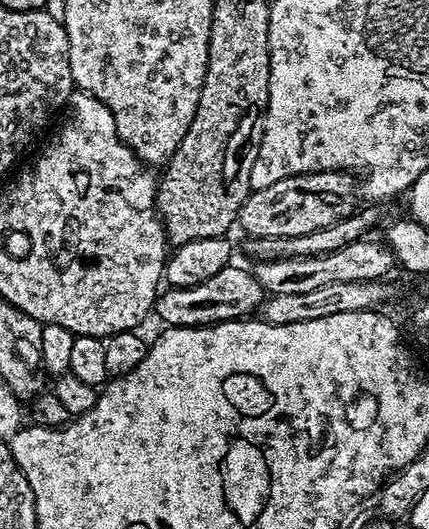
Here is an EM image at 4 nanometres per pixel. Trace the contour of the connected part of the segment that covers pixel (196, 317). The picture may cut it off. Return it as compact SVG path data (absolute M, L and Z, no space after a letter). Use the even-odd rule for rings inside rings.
M230 263L222 271L218 271L218 275L206 279L206 283L198 283L189 289L173 289L165 288L163 292L157 296L154 306L155 316L160 316L165 326L173 329L186 329L189 327L203 327L206 325L216 325L219 321L239 321L247 318L249 315L255 314L263 305L265 299L264 289L258 283L255 272L239 269L236 263Z

